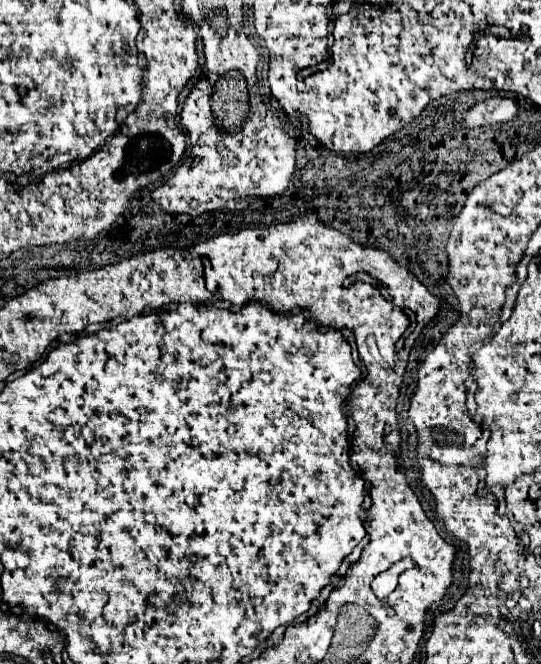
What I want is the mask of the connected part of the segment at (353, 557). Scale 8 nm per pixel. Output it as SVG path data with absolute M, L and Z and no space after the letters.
M365 537L352 551L352 553L347 556L340 568L338 569L338 574L345 575L348 568L352 563L355 563L360 558L364 547L368 544L368 537Z

